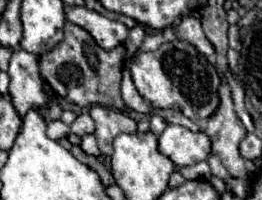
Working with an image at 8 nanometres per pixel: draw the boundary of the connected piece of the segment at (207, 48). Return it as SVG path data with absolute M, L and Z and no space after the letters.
M184 17L178 25L178 35L184 39L184 41L190 41L200 53L204 53L206 57L212 57L214 55L214 47L210 45L210 41L204 37L204 31L202 31L202 25L196 17Z

